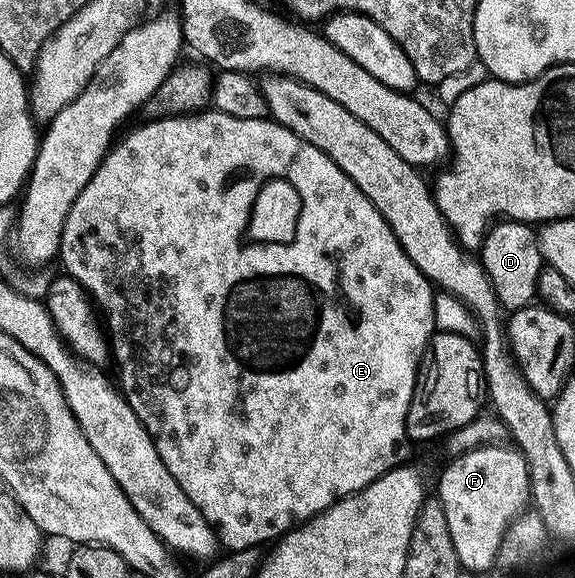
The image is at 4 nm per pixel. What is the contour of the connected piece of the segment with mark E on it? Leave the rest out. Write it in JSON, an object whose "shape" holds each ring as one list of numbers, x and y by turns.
{"shape":[[203,110,189,114,159,116,157,119,147,119,145,123,139,128,132,129,122,141,119,139,111,147,106,157,100,162,96,174,92,174,88,186,84,186,76,202,72,202,72,210,68,210,68,218,64,222,57,259,62,260,63,266,66,267,63,268,65,275,71,276,90,297,104,325,104,332,108,337,108,348,112,353,112,360,118,363,118,376,122,379,120,391,125,396,128,406,132,406,136,418,140,418,144,430,148,430,160,458,164,458,164,466,168,466,172,478,180,482,180,490,188,494,192,506,196,506,196,510,200,510,200,514,204,514,204,518,210,523,221,547,235,552,245,548,258,548,266,543,269,545,277,541,279,536,286,535,299,522,318,515,325,508,331,508,337,500,342,500,345,496,350,496,364,486,376,482,385,472,399,463,398,451,401,450,402,444,407,443,406,415,408,406,412,402,414,384,418,381,418,366,422,363,422,353,426,350,426,344,436,331,434,326,436,292,430,281,426,279,426,275,414,265,412,258,404,254,396,234,392,234,388,222,384,222,380,210,372,206,372,202,362,193,360,186,356,186,356,182,352,182,352,178,348,178,348,174,344,174,344,170,340,170,340,166,336,166,336,162,332,162,332,158,328,158,324,150,316,150,312,142,304,142,304,138,292,134,292,130,276,123,273,118,253,120,252,118,236,118,232,114,224,114,217,110]]}

